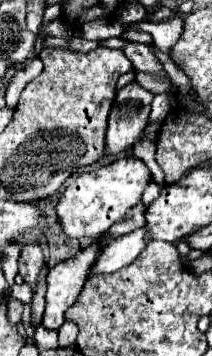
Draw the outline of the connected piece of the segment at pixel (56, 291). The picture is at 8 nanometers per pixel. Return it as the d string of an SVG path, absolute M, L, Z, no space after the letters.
M90 244L90 248L82 248L74 258L50 268L48 272L48 292L46 292L46 312L44 312L44 320L42 326L48 330L58 330L64 324L64 312L74 304L74 300L78 298L78 292L82 290L82 284L88 278L88 270L90 264L94 264L96 254L102 250L102 244Z

